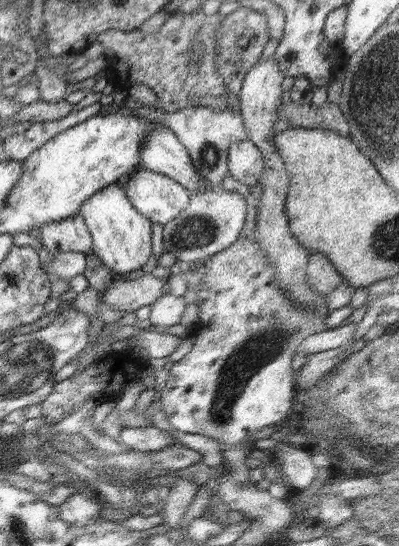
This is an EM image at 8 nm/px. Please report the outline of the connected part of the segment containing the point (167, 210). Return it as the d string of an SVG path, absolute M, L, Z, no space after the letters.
M140 167L125 180L128 200L144 217L166 225L189 203L189 190L174 179Z

